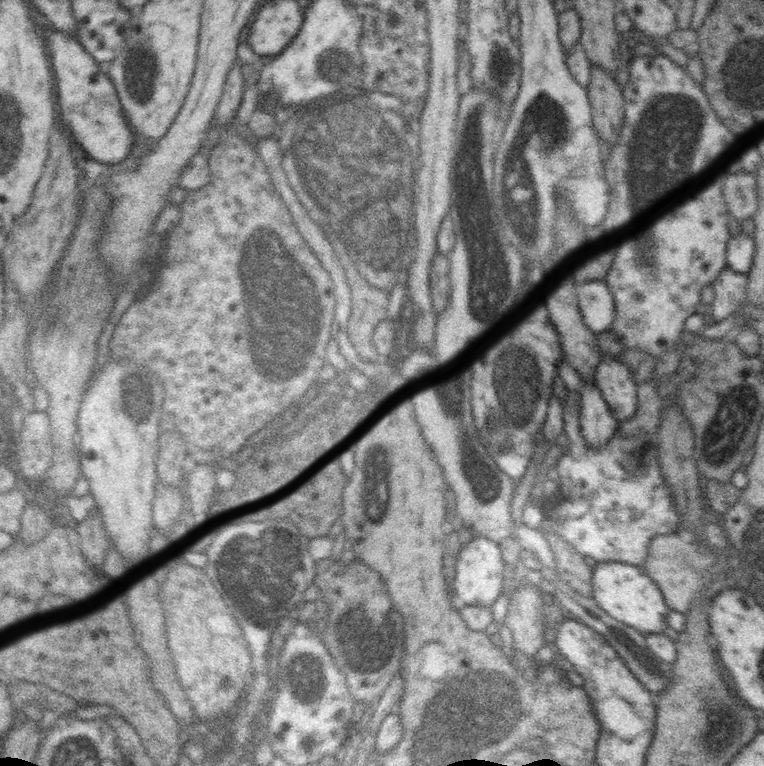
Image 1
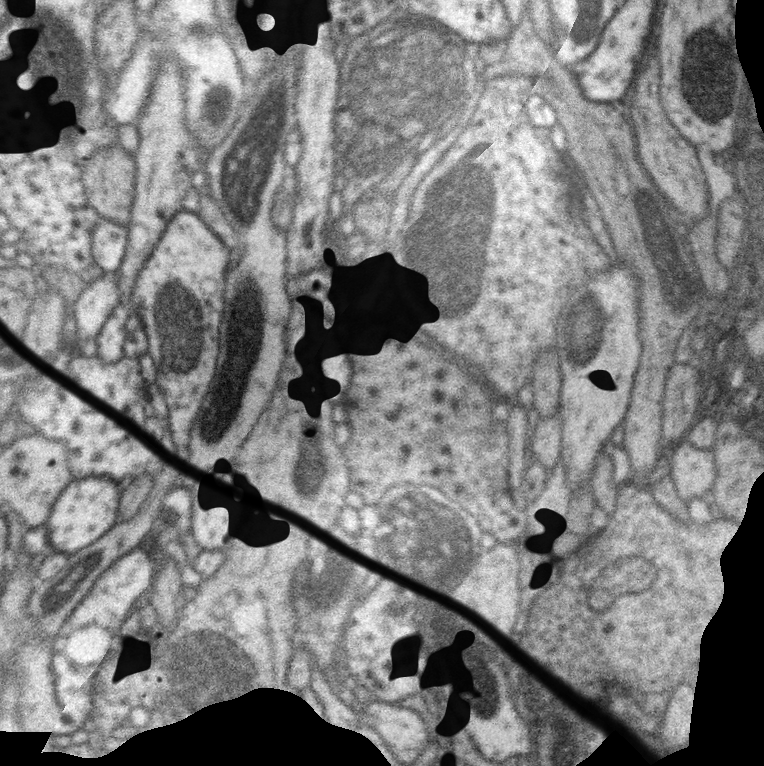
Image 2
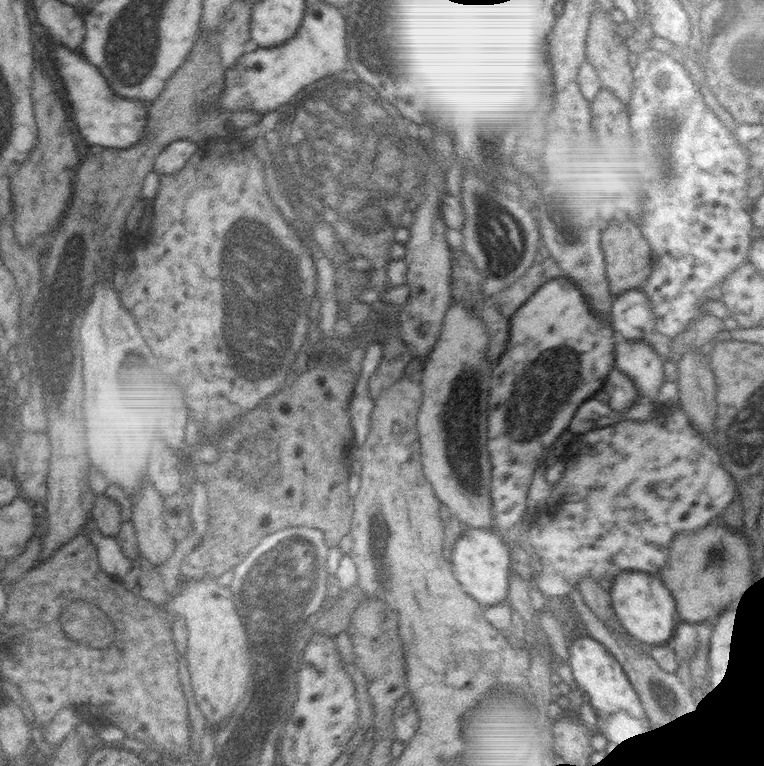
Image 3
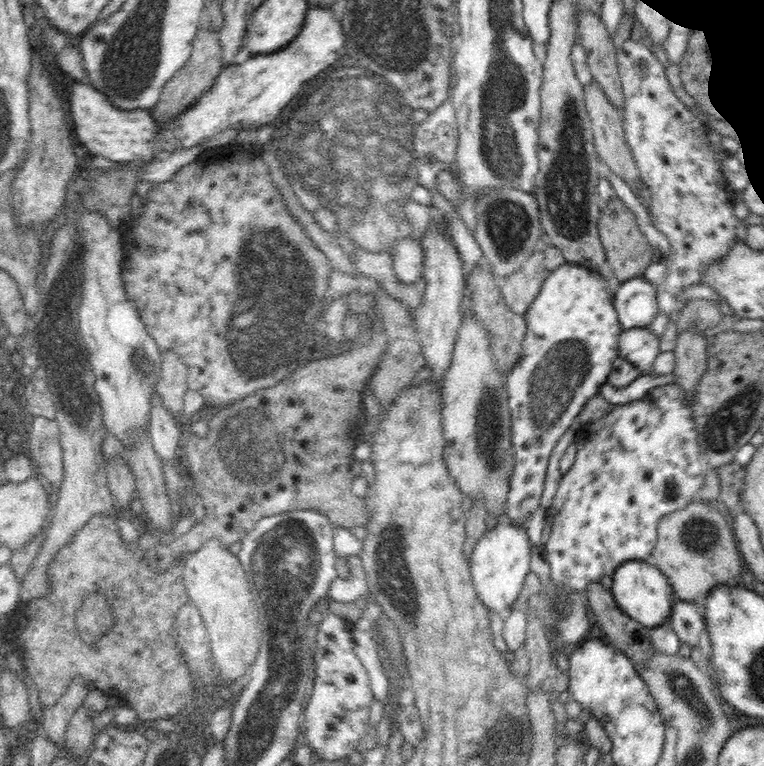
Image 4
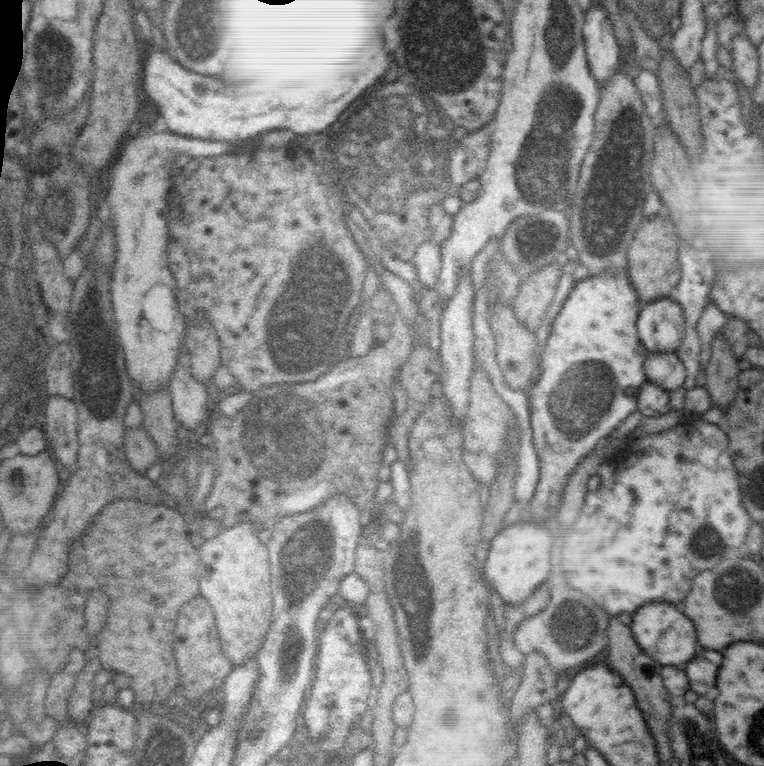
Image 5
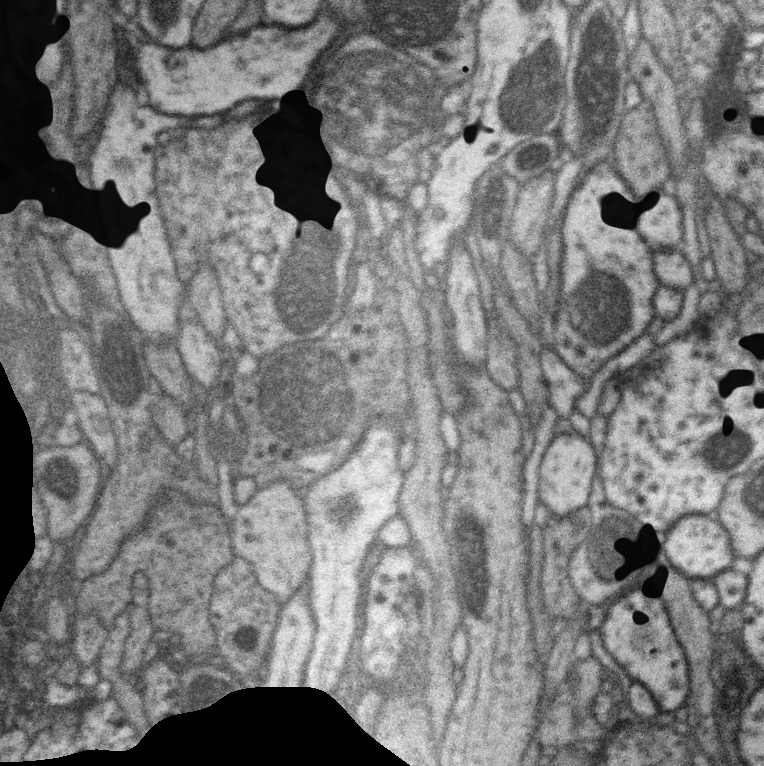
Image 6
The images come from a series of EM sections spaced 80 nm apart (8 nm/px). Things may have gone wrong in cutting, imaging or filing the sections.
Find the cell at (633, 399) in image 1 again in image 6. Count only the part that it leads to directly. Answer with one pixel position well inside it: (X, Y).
(672, 269)

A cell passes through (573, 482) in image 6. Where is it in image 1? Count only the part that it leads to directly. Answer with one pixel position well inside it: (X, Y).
(479, 566)

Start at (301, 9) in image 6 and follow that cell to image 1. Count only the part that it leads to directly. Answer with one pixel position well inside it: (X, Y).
(275, 24)

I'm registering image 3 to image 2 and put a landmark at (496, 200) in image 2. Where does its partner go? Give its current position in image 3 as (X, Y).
(215, 255)

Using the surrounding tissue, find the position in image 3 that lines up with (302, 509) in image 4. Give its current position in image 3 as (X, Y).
(308, 522)

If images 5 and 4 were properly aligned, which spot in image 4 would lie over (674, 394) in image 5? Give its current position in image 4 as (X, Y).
(645, 360)

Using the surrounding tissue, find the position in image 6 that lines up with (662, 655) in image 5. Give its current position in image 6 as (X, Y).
(693, 568)

